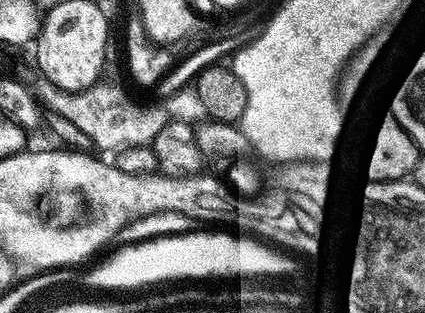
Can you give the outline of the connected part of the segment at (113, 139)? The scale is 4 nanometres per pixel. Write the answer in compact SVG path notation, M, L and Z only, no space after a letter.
M40 76L37 79L36 86L34 85L36 98L49 111L59 111L79 131L84 132L97 151L100 149L117 152L130 149L132 146L147 146L170 120L170 114L162 107L143 106L142 103L135 102L120 86L97 84L88 90L62 93L48 78Z

